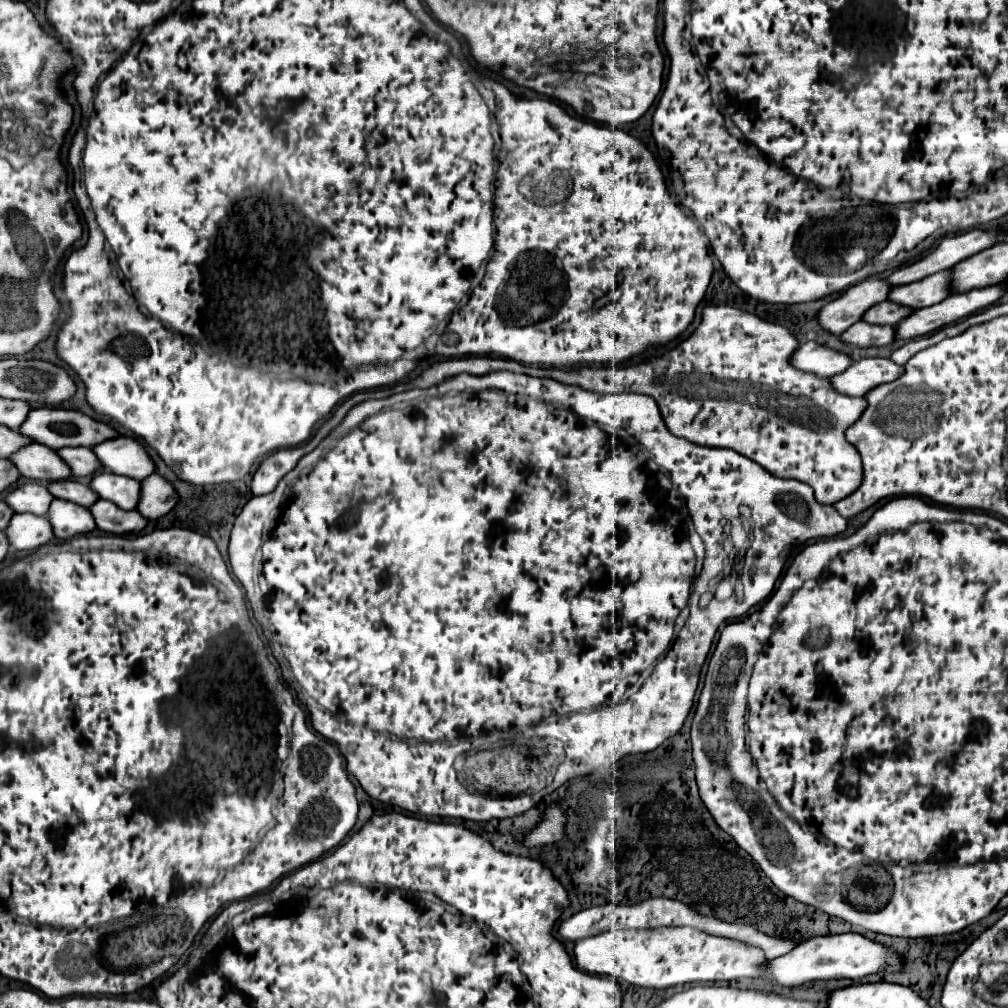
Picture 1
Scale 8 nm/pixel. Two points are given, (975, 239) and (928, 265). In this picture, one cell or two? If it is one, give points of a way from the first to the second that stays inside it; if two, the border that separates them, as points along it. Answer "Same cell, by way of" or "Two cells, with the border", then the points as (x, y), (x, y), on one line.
Same cell, by way of (953, 252)

